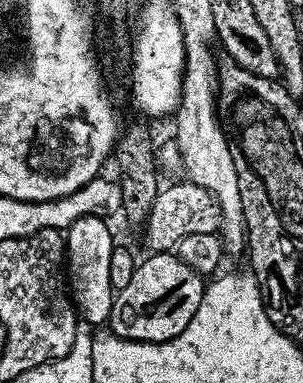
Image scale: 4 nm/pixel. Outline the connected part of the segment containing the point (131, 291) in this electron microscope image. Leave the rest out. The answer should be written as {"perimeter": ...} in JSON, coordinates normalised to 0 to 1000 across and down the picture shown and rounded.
{"perimeter":[[[502,661],[492,676],[465,674],[442,702],[442,723],[429,723],[416,755],[380,762],[373,802],[363,807],[353,851],[370,872],[416,888],[455,888],[485,896],[541,896],[568,888],[627,849],[640,817],[673,773],[680,728],[657,708],[614,692],[578,661]]]}

